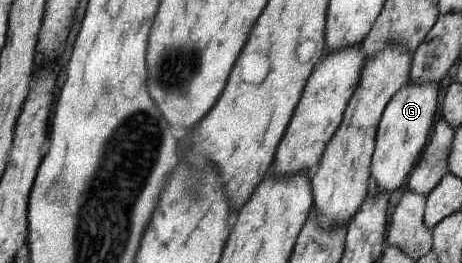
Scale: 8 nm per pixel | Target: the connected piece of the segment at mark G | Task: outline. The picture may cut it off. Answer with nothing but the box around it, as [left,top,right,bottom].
[369,80,439,194]

